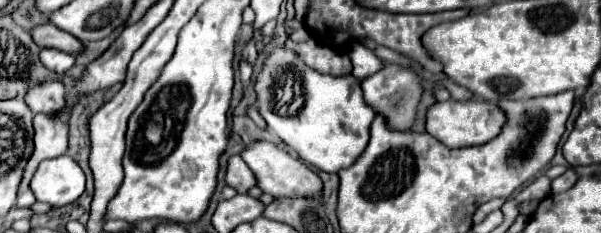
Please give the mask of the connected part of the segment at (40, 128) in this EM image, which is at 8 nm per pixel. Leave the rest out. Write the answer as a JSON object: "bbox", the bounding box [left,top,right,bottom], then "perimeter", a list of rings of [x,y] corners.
{"bbox":[22,95,74,189],"perimeter":[[[74,95],[66,97],[66,113],[62,117],[46,117],[46,115],[36,115],[34,117],[34,153],[24,169],[22,177],[22,189],[30,185],[30,179],[38,167],[40,161],[44,159],[54,159],[66,153],[68,149],[68,115],[70,115],[70,105],[74,105]]]}

